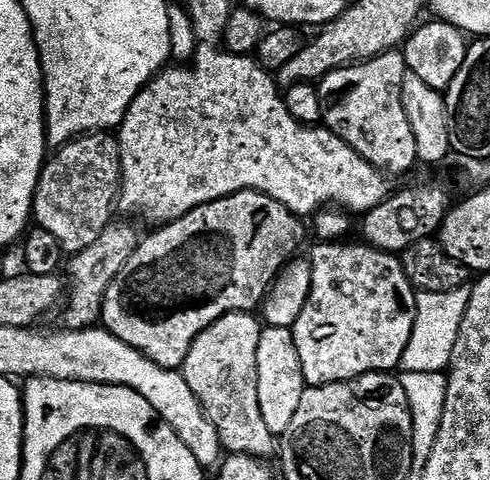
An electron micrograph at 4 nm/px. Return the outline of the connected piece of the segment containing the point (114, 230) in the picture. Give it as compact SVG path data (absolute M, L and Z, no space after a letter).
M111 223L102 233L100 239L96 239L96 243L92 243L92 247L84 247L84 251L73 254L68 261L68 269L70 265L70 281L68 277L68 296L64 301L64 309L66 305L66 314L63 315L62 321L67 330L72 329L89 329L97 326L102 320L102 304L106 298L108 287L112 283L112 279L116 279L116 275L120 275L120 271L124 267L124 263L128 263L128 259L134 254L134 250L138 247L140 233L137 233L130 225L118 225Z

